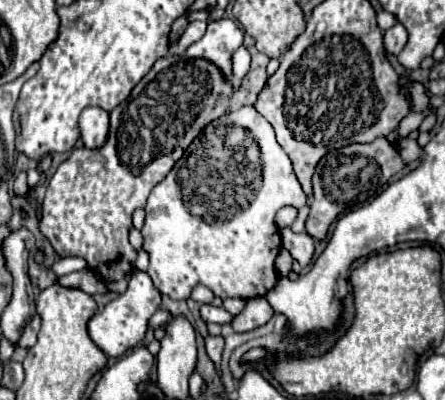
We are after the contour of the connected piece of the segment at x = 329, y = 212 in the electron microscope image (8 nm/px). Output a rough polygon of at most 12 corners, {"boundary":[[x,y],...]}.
{"boundary":[[387,137],[327,153],[307,233],[373,201],[405,167]]}

